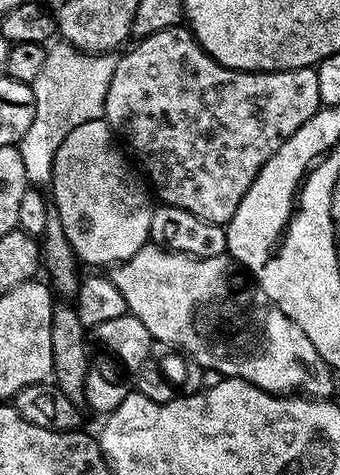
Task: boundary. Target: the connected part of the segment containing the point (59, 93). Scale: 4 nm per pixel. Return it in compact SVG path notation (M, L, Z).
M67 42L57 45L57 48L48 48L46 63L31 84L36 99L36 113L34 122L30 122L30 130L26 130L18 145L22 166L26 166L26 178L32 186L44 186L51 181L58 146L66 142L66 134L70 134L74 126L103 117L106 90L110 90L110 78L114 78L116 69L115 55L78 52Z

